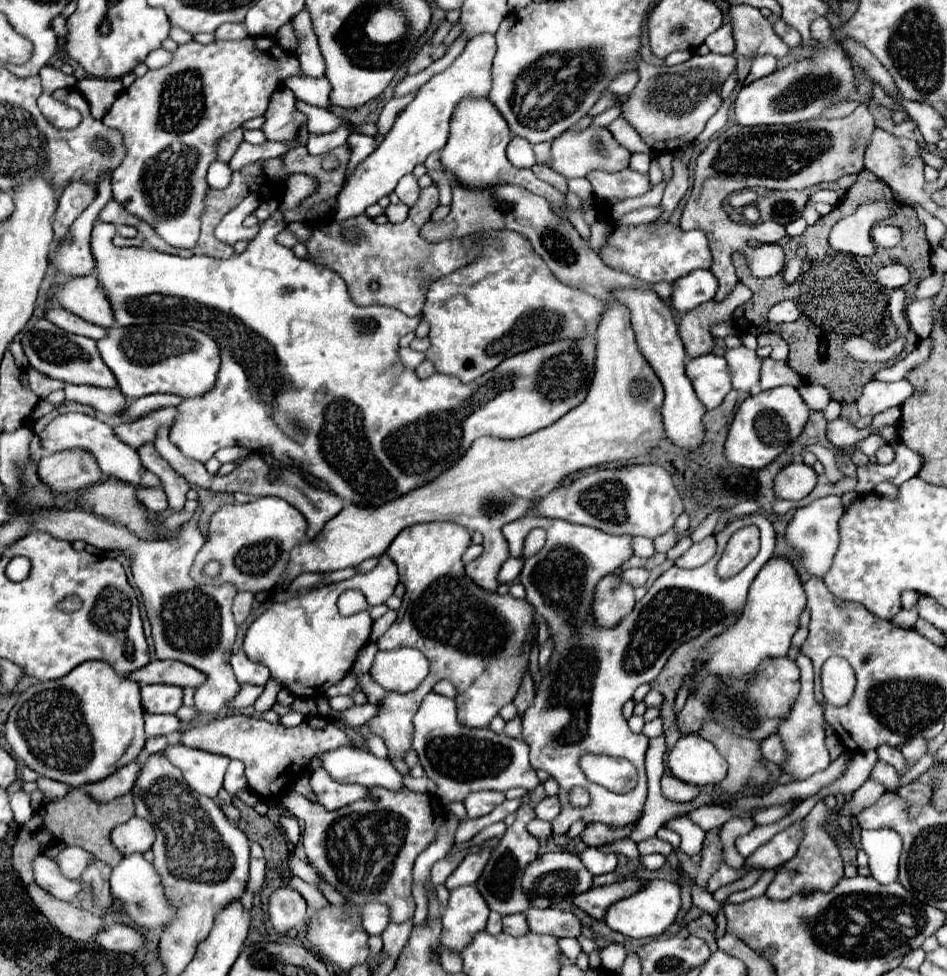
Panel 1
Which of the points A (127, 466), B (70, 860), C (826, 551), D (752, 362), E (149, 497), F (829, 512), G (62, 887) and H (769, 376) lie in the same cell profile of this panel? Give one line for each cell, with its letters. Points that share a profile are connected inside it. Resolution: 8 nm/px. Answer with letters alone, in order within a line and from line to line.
A
B
C F
D
E
G
H

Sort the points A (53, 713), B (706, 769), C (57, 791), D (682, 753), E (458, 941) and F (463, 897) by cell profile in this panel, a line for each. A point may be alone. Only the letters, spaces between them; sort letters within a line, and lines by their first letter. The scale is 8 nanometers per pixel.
A
B D
C
E F

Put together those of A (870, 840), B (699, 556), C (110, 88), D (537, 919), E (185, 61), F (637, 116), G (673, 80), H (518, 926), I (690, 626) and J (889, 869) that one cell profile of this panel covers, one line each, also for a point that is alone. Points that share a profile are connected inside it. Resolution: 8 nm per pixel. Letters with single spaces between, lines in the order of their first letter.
A J
B
C
D
E
F G
H
I

